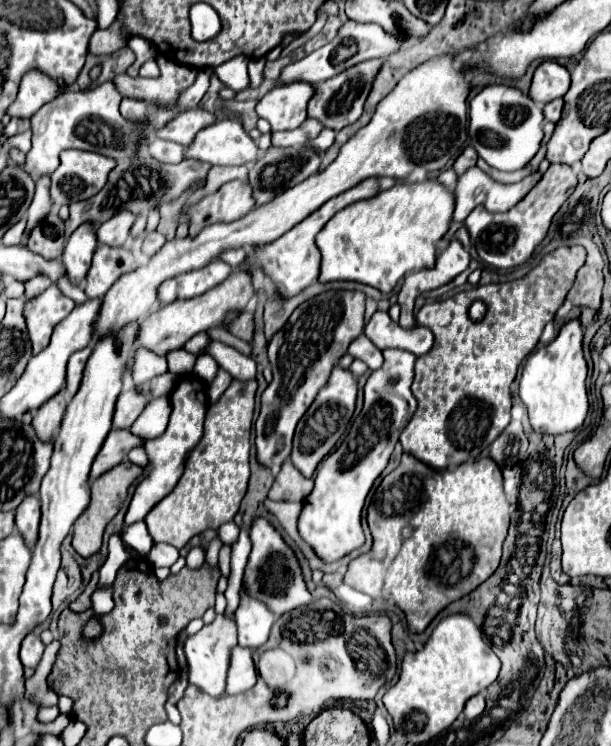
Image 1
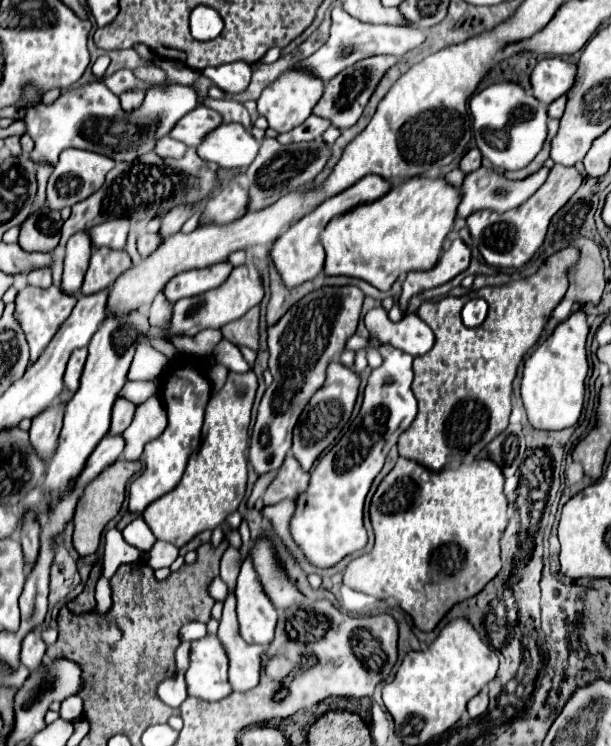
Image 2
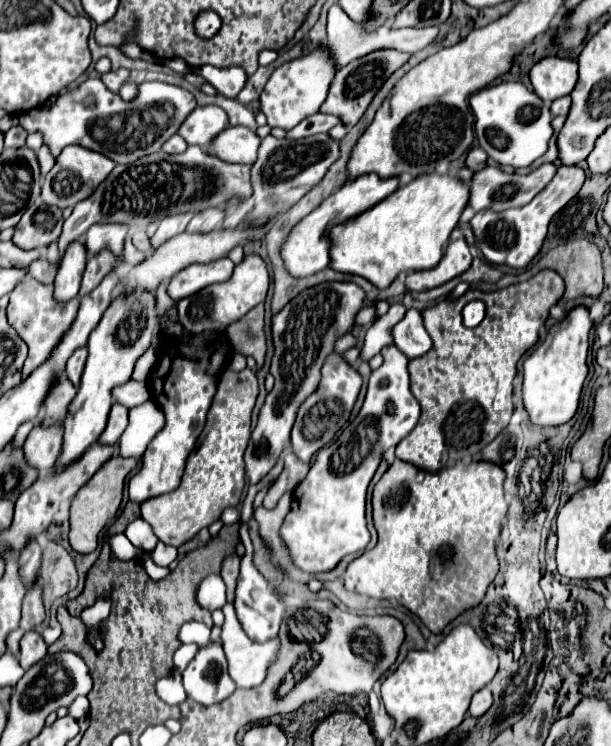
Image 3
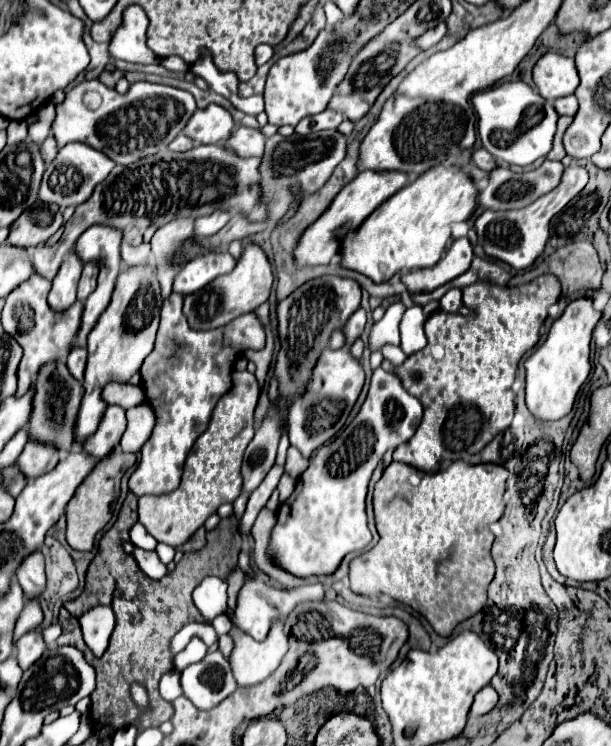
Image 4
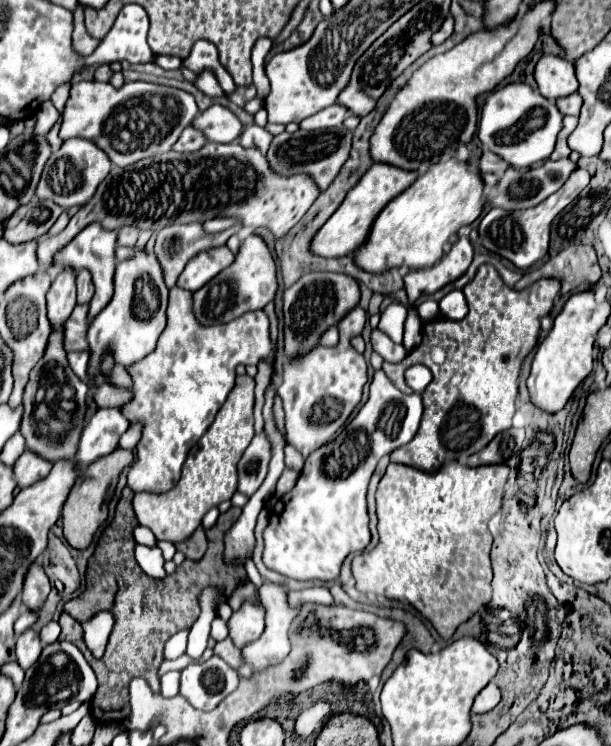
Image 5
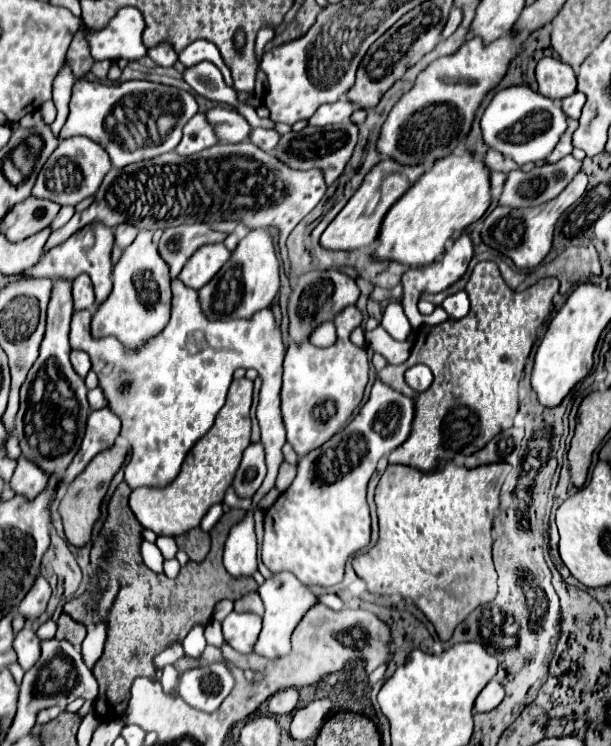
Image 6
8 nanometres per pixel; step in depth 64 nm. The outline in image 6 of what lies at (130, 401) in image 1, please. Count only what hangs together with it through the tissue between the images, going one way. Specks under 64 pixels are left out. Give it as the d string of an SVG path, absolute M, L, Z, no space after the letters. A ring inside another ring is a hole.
M110 408L94 410L88 416L86 434L84 434L80 452L76 454L76 460L72 460L68 470L60 477L58 494L86 468L86 464L96 456L96 452L110 448L118 438L118 434L120 434L120 418L114 412L110 412Z

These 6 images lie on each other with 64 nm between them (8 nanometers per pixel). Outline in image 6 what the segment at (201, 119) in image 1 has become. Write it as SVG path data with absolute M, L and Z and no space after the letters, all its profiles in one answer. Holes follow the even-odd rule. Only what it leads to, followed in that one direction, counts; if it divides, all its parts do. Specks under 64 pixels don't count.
M222 106L208 110L208 122L216 128L220 142L230 142L230 144L244 142L244 140L248 140L250 132L252 132L252 126L240 112L222 108Z

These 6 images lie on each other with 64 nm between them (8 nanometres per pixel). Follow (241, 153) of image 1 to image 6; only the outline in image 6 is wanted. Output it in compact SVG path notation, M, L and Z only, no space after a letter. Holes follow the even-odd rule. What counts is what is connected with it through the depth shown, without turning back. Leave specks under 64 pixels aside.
M254 128L250 134L250 142L260 146L264 152L272 152L276 144L280 142L280 134L276 130L266 130L266 128Z

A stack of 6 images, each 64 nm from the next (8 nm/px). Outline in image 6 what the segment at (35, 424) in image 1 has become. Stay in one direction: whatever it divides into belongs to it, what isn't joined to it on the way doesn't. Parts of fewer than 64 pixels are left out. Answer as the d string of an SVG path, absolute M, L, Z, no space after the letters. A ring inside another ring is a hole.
M18 460L14 476L10 480L10 488L16 496L24 496L26 500L36 498L48 486L48 474L36 468L30 460Z

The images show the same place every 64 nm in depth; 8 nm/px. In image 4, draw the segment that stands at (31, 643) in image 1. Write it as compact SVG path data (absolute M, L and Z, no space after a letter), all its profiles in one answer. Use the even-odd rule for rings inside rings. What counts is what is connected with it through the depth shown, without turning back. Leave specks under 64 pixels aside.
M30 630L20 640L16 640L16 660L22 670L30 668L46 650L46 644L42 640L42 634Z

